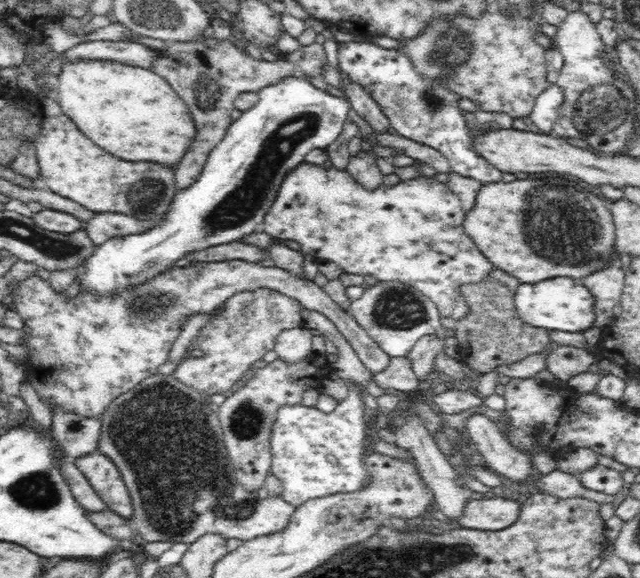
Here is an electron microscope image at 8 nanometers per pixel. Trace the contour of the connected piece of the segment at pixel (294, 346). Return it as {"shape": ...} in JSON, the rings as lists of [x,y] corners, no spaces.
{"shape":[[[305,327],[285,330],[277,336],[274,345],[275,354],[289,364],[299,362],[313,353],[313,338],[313,334]]]}

